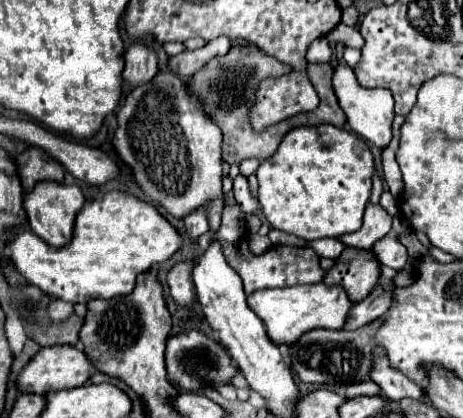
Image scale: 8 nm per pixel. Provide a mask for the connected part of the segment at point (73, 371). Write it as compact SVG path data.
M47 346L41 348L19 372L17 388L23 394L47 394L65 388L77 388L91 378L91 370L93 366L83 350L77 350L75 346Z

